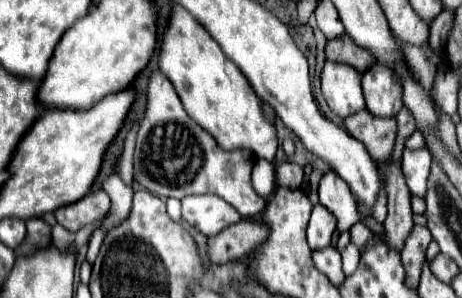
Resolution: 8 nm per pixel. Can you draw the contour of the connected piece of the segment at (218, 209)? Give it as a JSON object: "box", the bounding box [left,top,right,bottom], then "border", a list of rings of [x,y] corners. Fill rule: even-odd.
{"box":[182,195,240,237],"border":[[[190,195],[182,199],[182,215],[196,231],[206,237],[220,233],[230,223],[238,223],[240,213],[224,203],[224,199],[216,195]]]}

